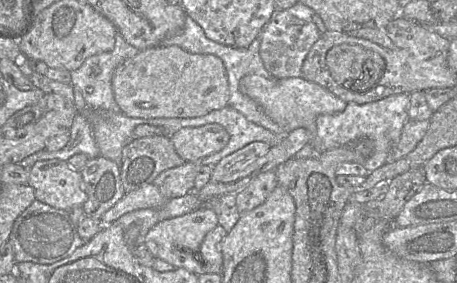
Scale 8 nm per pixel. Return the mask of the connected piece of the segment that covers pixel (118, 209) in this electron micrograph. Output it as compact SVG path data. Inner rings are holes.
M154 184L126 193L112 208L103 214L101 222L110 225L124 214L139 210L162 207L168 200Z

